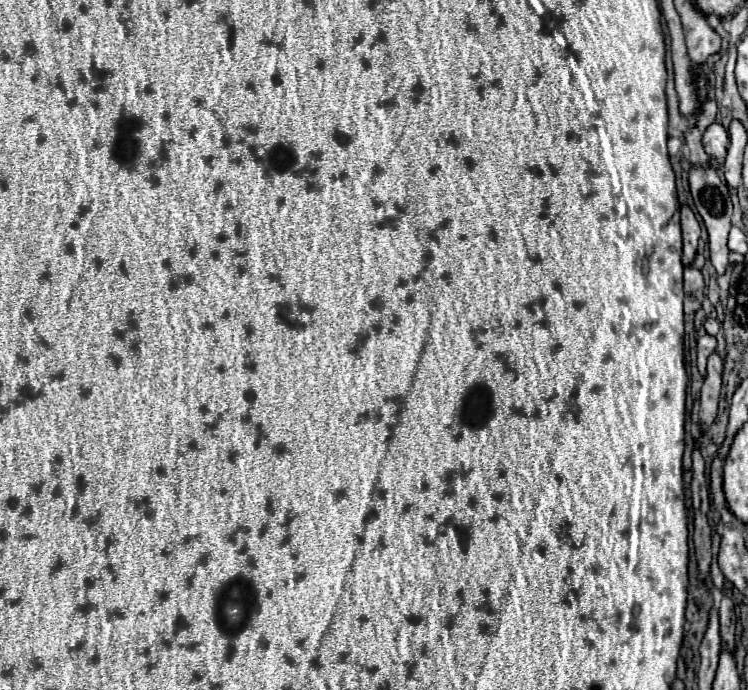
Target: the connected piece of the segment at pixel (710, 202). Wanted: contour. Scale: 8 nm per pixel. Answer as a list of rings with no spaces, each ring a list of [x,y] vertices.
[[[696,168],[690,170],[690,192],[694,198],[694,206],[700,212],[706,230],[708,230],[708,248],[710,248],[710,262],[716,268],[716,274],[724,274],[728,268],[728,232],[730,232],[730,218],[732,218],[732,200],[730,200],[730,190],[728,186],[718,178],[714,168]]]

